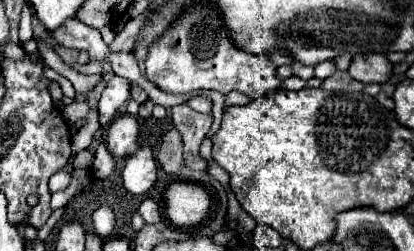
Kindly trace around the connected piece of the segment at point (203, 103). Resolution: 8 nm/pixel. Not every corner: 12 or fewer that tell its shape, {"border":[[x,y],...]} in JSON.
{"border":[[193,96],[185,104],[209,114],[213,106],[207,96]]}

